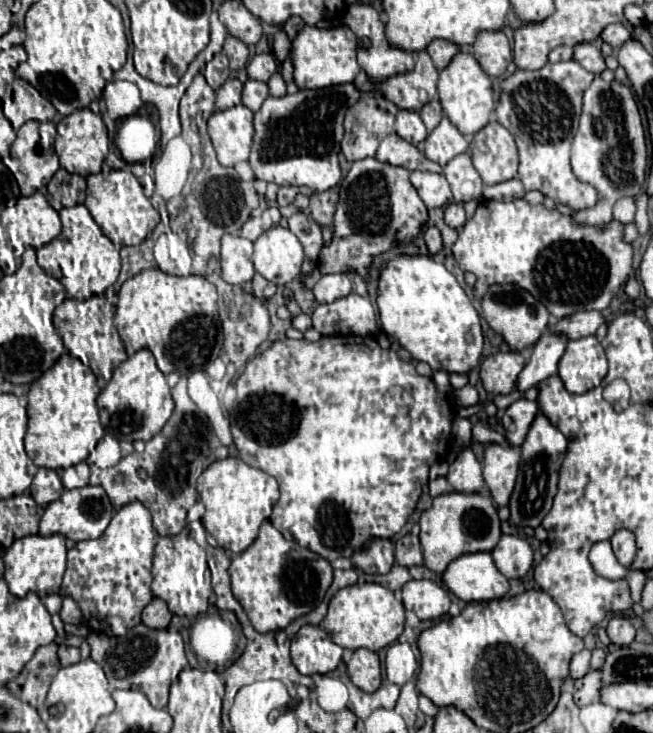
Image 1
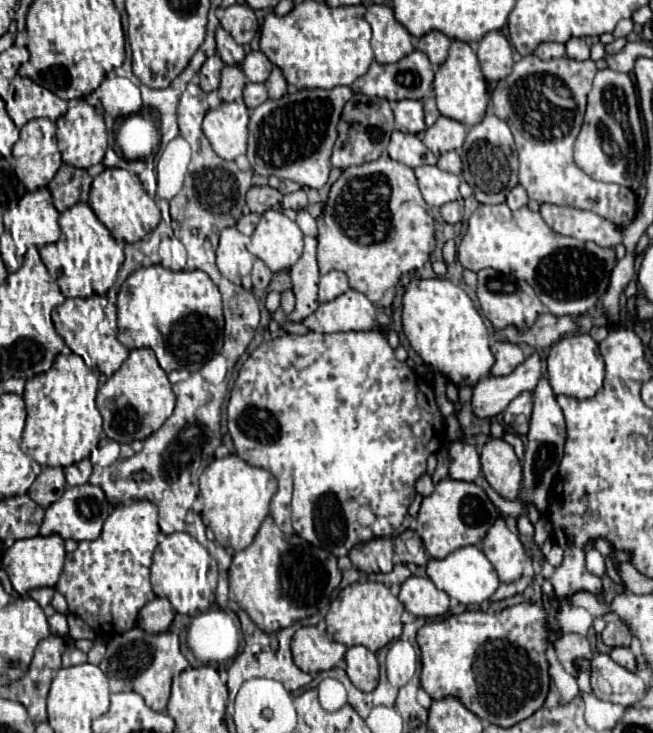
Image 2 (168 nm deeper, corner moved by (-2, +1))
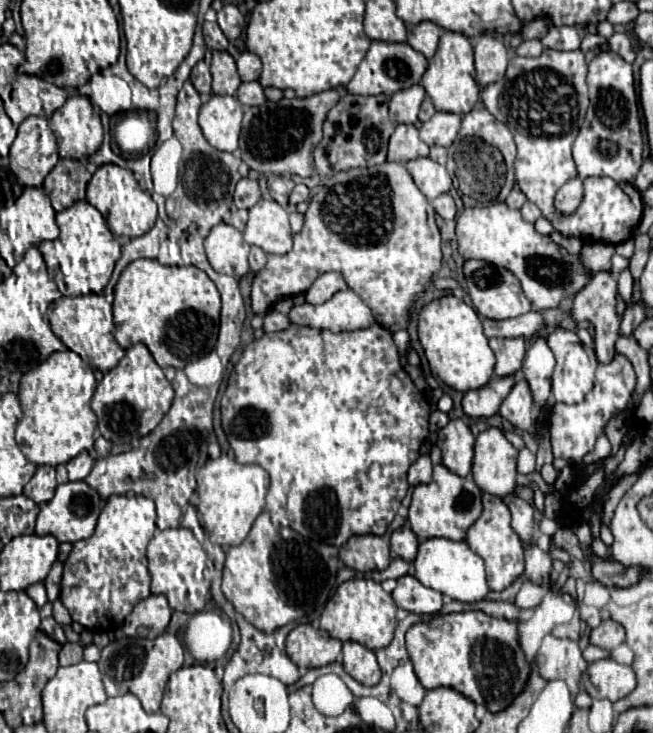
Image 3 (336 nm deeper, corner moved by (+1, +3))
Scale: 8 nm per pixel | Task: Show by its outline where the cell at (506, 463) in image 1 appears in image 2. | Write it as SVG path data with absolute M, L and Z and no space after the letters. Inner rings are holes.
M495 437L489 439L481 453L481 467L493 491L497 491L507 501L517 499L521 483L521 463L509 443Z

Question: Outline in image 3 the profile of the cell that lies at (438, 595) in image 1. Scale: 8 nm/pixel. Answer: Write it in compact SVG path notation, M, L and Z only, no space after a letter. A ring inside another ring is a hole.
M404 575L402 579L398 579L398 585L392 591L392 597L400 609L406 609L410 613L434 615L442 609L442 593L430 587L424 587L412 575Z

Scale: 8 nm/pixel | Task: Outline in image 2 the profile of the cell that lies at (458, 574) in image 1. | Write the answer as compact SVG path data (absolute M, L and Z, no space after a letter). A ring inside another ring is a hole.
M473 545L473 547L461 547L453 553L449 553L445 559L429 559L427 563L427 575L435 583L437 589L445 591L449 597L457 599L463 605L481 605L491 599L491 595L501 585L497 571L485 557L485 553Z

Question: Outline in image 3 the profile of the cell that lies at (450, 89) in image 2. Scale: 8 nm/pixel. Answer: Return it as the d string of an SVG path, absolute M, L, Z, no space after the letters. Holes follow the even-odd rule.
M456 31L442 33L438 49L436 49L434 57L430 59L426 73L422 75L422 87L426 89L428 97L432 99L434 107L438 111L464 115L466 111L470 111L476 105L476 101L480 99L480 87L476 83L472 45L466 35L456 33Z

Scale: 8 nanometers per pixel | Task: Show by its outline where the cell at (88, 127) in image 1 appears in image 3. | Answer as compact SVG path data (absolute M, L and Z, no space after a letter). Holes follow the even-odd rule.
M84 95L68 97L68 101L50 117L50 127L58 139L60 158L86 161L100 149L100 115Z

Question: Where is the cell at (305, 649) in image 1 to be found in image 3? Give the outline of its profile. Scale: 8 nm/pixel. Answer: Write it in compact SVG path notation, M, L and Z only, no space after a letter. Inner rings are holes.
M304 623L294 627L286 637L286 653L300 669L322 667L334 663L342 651L342 641L322 637L318 629Z

